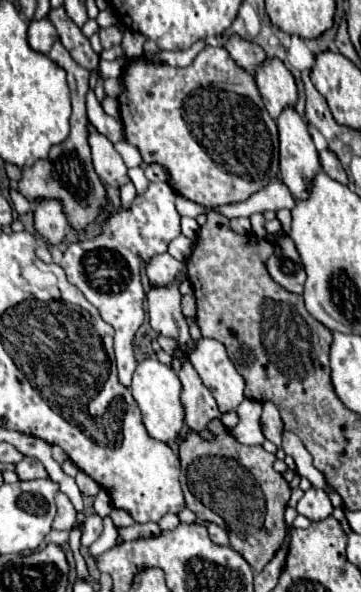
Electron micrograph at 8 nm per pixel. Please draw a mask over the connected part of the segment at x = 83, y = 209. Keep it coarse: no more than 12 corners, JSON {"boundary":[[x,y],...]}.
{"boundary":[[57,40],[49,58],[67,72],[71,132],[21,168],[19,192],[59,200],[83,232],[107,204],[93,168],[85,94],[89,72]]}

